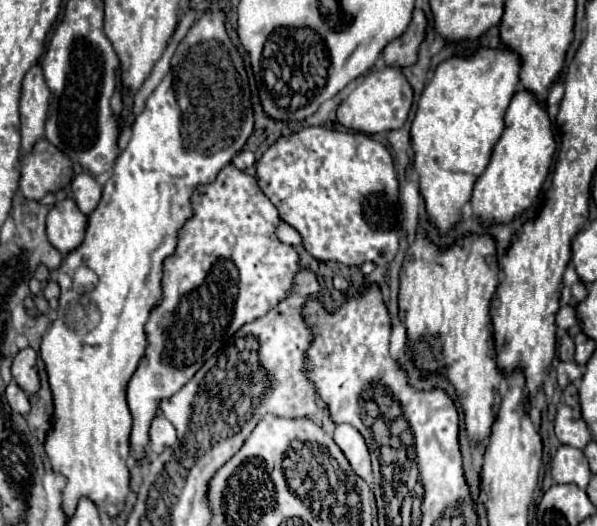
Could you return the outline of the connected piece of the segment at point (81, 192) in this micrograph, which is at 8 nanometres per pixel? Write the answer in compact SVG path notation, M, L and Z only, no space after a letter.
M80 173L72 181L72 193L80 211L84 215L90 215L90 211L94 211L94 207L100 201L102 187L96 183L96 179L90 173Z

